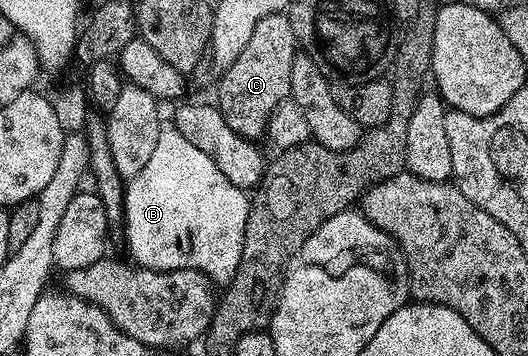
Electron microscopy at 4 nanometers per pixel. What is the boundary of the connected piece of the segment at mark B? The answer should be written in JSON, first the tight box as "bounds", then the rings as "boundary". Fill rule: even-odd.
{"bounds":[121,127,251,271],"boundary":[[[173,127],[160,128],[153,156],[137,176],[130,178],[125,192],[121,228],[127,236],[134,264],[144,269],[150,269],[152,265],[184,265],[186,269],[234,271],[241,263],[245,219],[251,206],[248,194],[229,183],[229,179],[217,171],[217,163],[213,163],[205,151],[193,147],[181,131]]]}

